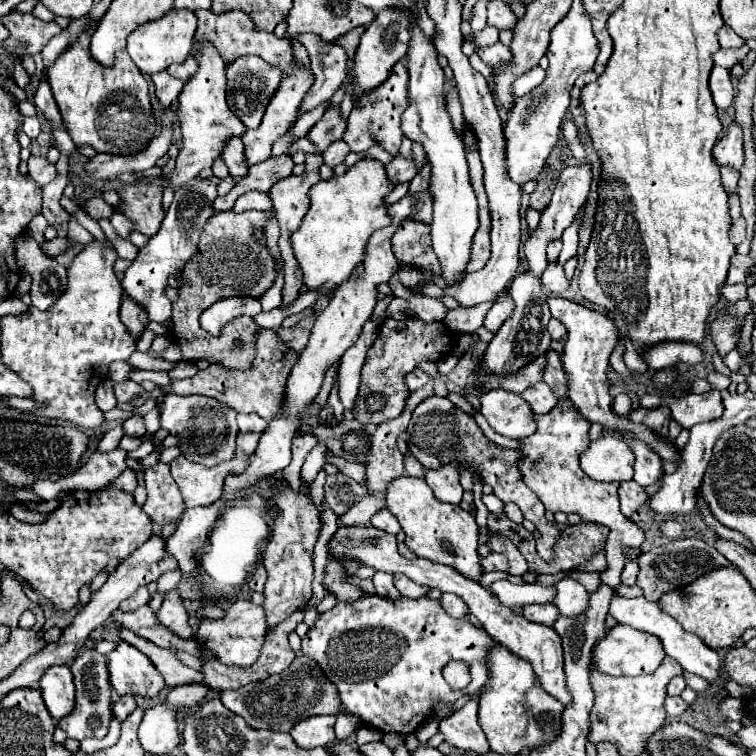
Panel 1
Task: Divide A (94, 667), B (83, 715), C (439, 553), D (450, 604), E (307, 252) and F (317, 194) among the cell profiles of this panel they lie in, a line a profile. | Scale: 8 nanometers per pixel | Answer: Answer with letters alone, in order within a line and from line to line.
A B
C
D
E F

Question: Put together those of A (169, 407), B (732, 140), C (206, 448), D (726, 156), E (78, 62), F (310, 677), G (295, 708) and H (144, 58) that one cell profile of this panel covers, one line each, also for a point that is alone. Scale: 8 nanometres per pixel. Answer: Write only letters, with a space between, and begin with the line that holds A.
A C
B D
E
F G
H

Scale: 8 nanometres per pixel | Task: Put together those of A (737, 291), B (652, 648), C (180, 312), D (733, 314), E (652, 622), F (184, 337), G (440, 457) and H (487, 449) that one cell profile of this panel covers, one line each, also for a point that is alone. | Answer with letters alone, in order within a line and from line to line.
A
B
C F
D
E
G H

